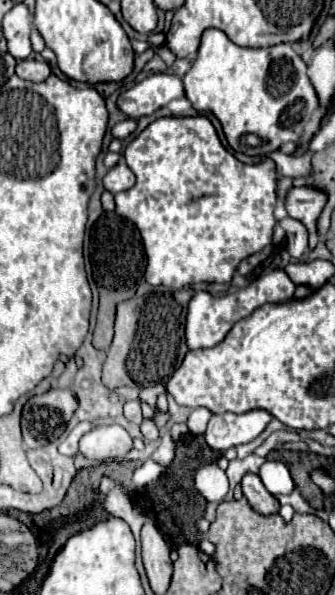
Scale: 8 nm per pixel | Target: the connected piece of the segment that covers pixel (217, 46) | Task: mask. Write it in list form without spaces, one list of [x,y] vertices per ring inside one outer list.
[[[219,29],[203,33],[197,59],[185,73],[183,85],[193,107],[197,111],[211,111],[221,121],[227,143],[245,155],[267,155],[287,141],[299,143],[305,123],[319,105],[307,77],[307,65],[289,43],[249,49],[235,45]]]

